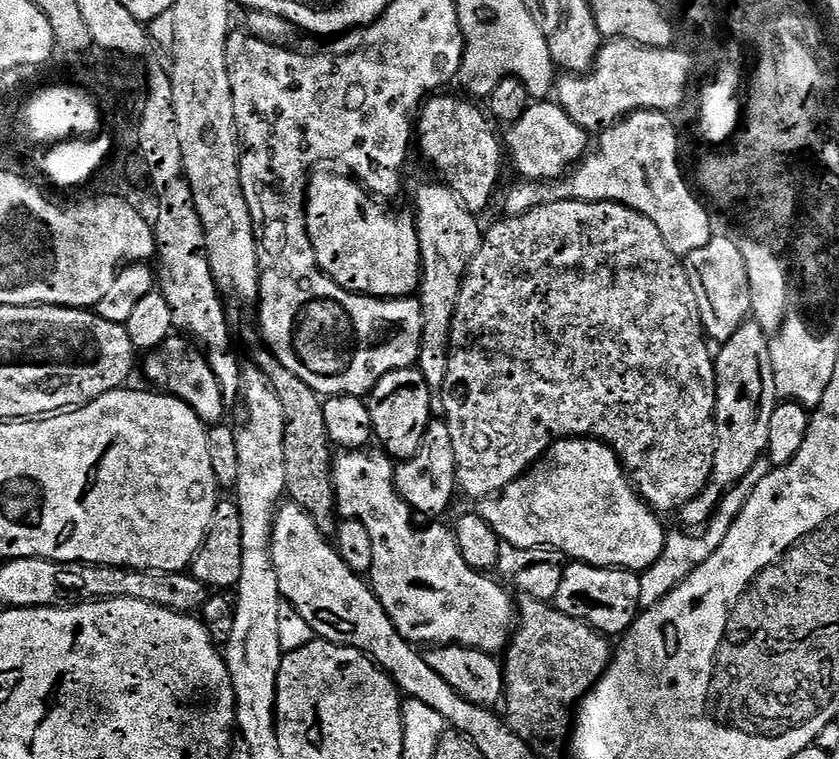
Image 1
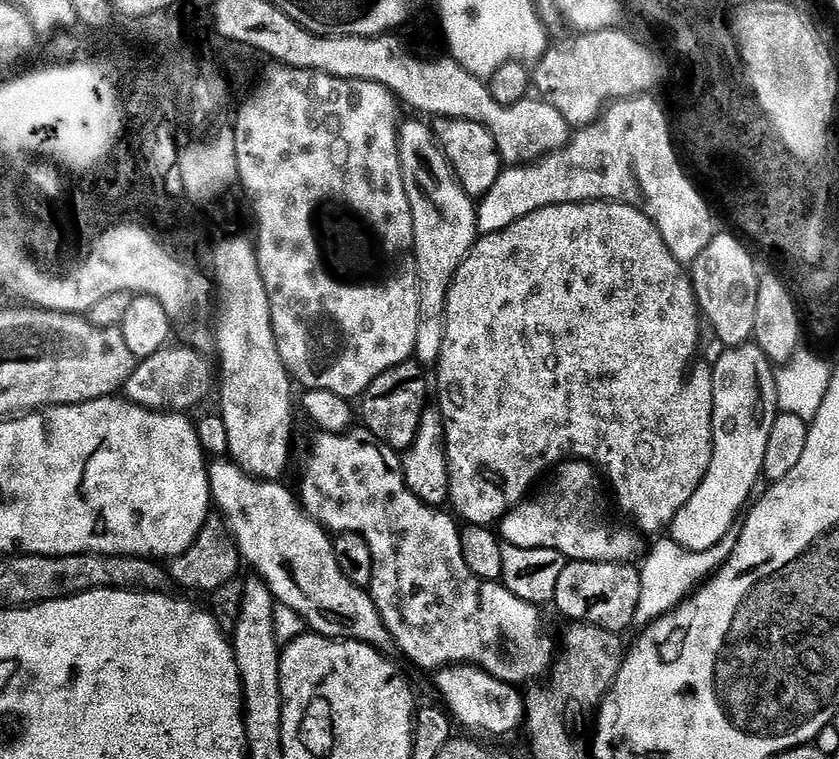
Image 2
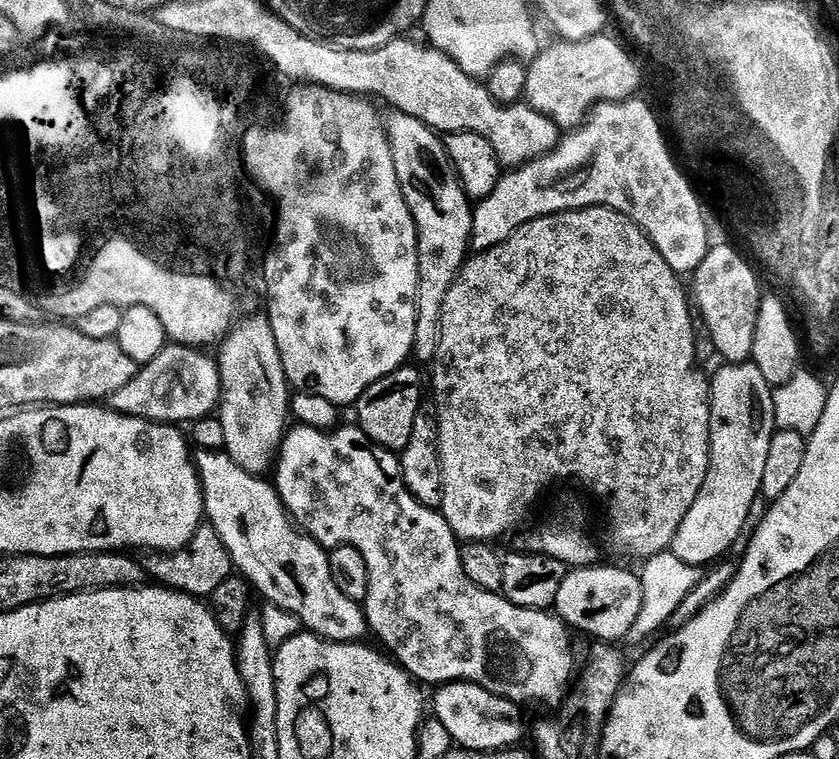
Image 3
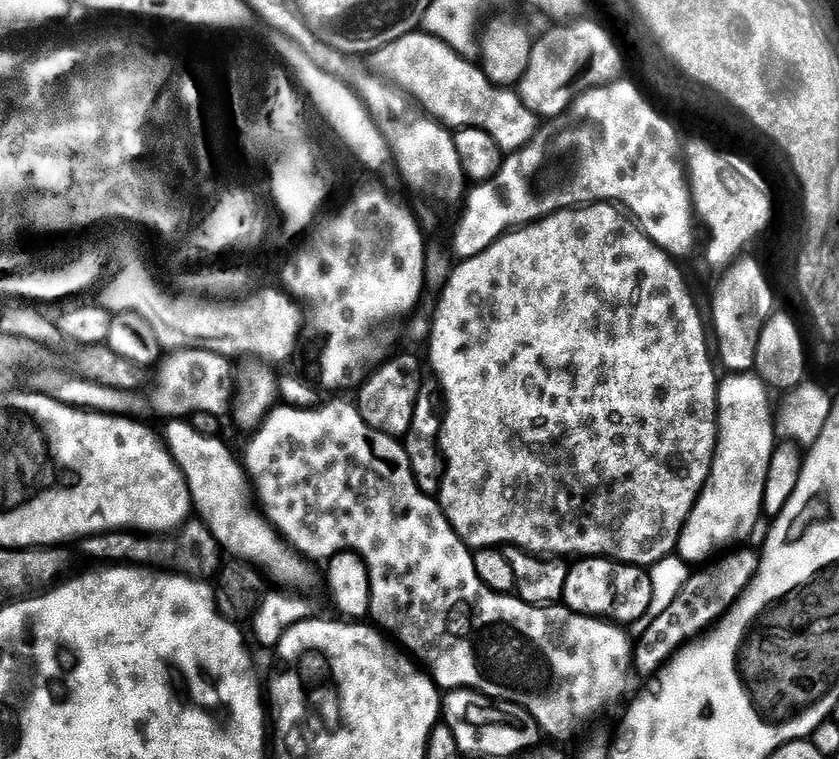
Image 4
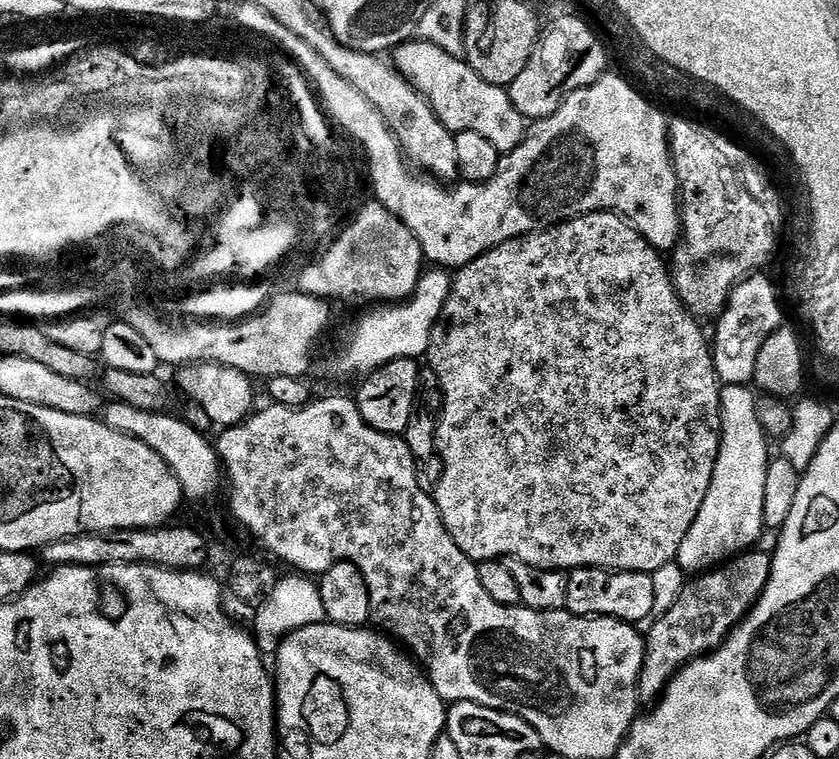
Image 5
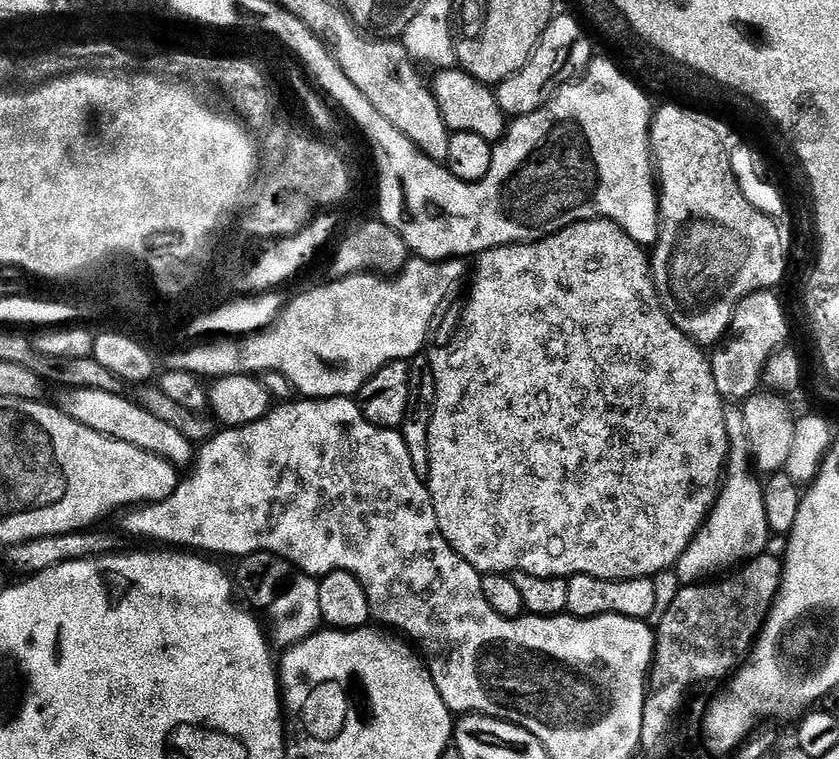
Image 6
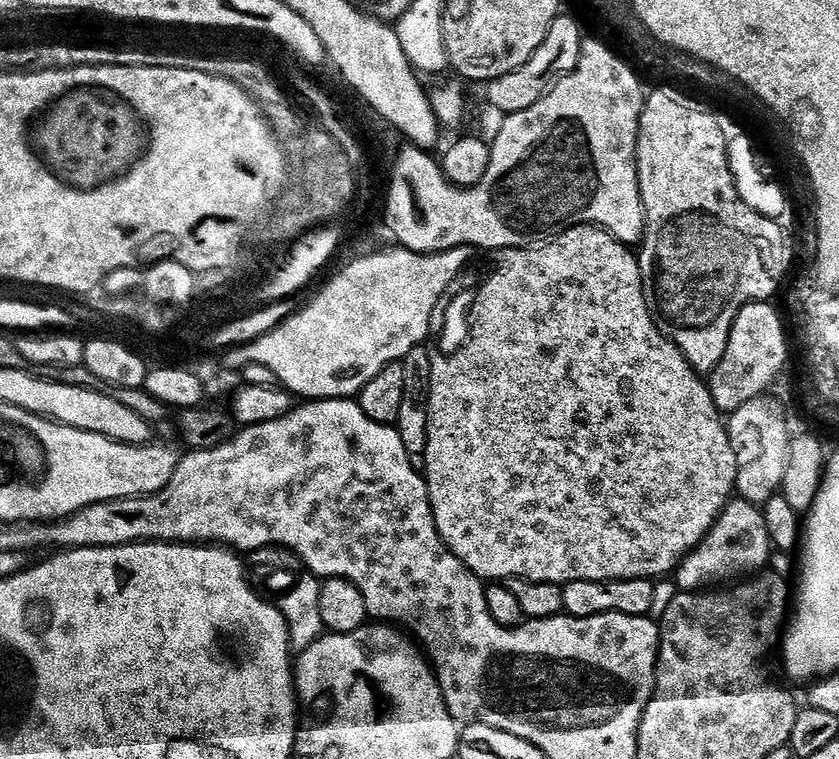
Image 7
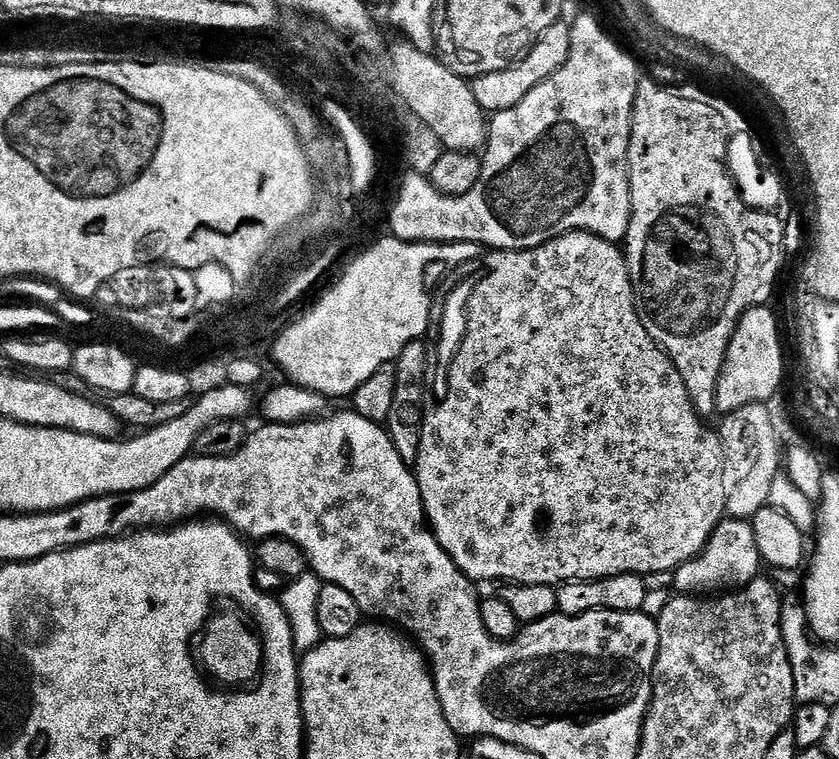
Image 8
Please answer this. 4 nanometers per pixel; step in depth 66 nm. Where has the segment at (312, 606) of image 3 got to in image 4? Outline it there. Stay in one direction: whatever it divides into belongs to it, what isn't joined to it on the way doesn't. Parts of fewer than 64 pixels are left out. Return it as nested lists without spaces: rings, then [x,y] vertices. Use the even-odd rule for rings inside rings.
[[[187,419],[169,420],[166,427],[162,436],[188,480],[195,515],[207,524],[221,549],[229,557],[255,564],[271,583],[272,580],[276,583],[273,585],[292,594],[308,594],[316,584],[313,561],[297,552],[277,529],[275,532],[262,513],[244,504],[248,500],[250,480],[242,464],[240,469],[235,454],[223,444],[223,439],[200,434]]]

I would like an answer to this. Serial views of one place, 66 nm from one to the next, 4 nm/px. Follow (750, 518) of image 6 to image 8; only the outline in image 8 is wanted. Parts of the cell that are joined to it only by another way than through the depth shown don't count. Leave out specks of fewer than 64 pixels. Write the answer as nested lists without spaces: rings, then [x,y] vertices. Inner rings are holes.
[[[726,518],[713,530],[700,555],[676,569],[672,578],[673,591],[677,595],[700,596],[711,593],[708,592],[710,590],[718,592],[725,588],[741,588],[759,577],[760,568],[762,569],[762,561],[751,523],[747,519]]]

